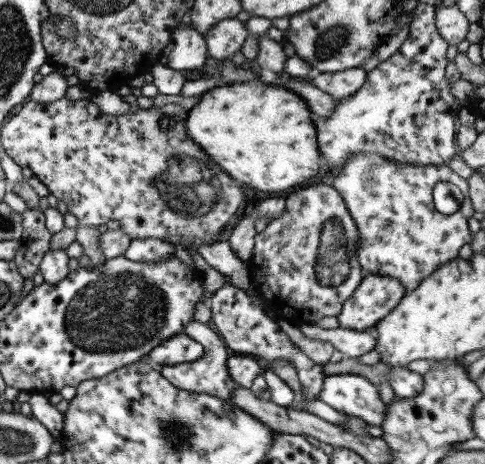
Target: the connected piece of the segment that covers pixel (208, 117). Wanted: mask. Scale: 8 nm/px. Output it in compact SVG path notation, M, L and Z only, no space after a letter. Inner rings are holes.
M260 80L236 82L204 94L189 110L188 136L234 180L262 192L281 193L318 172L320 150L312 112L298 94Z

